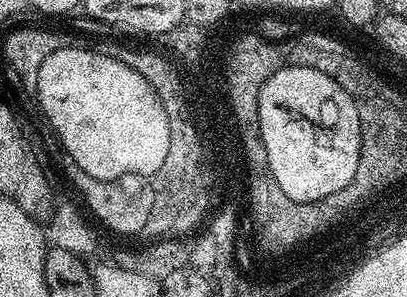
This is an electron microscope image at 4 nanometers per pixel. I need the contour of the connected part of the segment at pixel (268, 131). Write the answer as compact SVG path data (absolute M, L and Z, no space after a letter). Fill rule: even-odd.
M284 65L264 81L258 94L258 132L266 147L272 175L292 201L318 202L348 185L344 169L330 169L334 165L332 159L328 159L328 153L352 155L352 125L356 116L354 99L314 66ZM302 121L312 121L314 127L324 127L330 133L324 133L320 139L312 139L312 135L302 137Z

